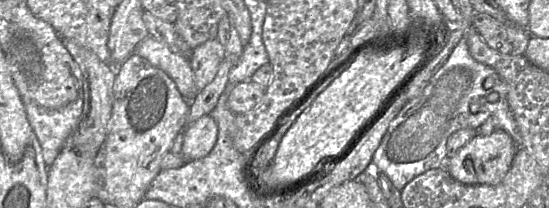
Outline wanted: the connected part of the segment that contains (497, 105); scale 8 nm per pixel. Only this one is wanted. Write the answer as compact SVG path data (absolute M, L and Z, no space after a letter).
M463 36L423 93L408 102L391 121L373 155L372 170L385 174L401 192L411 180L426 171L446 169L448 138L460 129L477 130L488 117L497 119L499 129L507 132L521 147L521 136L507 101L506 85L499 77L491 88L483 87L486 78L494 73L497 74L473 59Z

